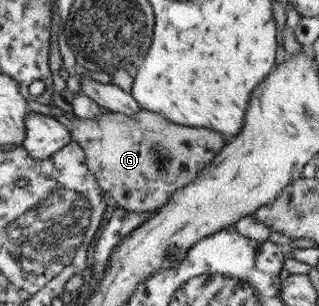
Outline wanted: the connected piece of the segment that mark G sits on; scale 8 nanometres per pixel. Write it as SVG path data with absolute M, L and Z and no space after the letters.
M142 108L132 116L111 112L98 113L90 119L84 119L72 114L68 116L66 128L70 132L71 140L78 142L78 146L82 148L87 169L94 175L104 195L112 200L114 206L136 213L152 212L166 204L169 194L192 182L203 166L211 162L214 155L226 144L226 141L220 140L218 132L174 124L162 118L160 114Z

